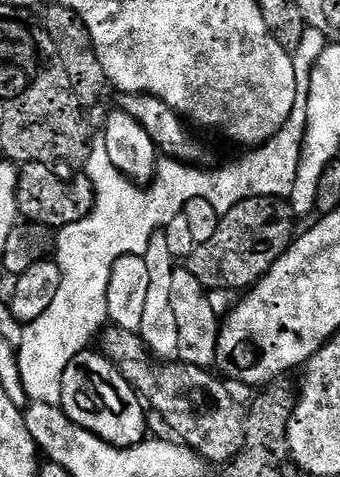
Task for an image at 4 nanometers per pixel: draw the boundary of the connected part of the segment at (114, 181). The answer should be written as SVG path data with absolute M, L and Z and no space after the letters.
M306 31L300 46L292 52L293 69L296 71L296 99L288 121L265 144L220 168L204 170L198 168L202 166L163 157L159 159L149 186L142 187L116 170L108 156L105 135L93 137L84 162L84 174L93 184L93 210L80 221L57 231L54 261L61 274L60 289L56 290L56 297L44 314L21 329L17 363L24 393L31 401L54 407L61 405L64 370L76 354L91 345L90 340L93 337L95 339L109 321L107 292L112 266L121 257L145 257L149 242L161 227L160 214L166 216L171 213L170 192L186 192L189 197L203 197L212 203L220 216L244 199L252 197L289 199L296 184L296 170L299 169L299 156L307 128L311 70L320 58L323 47L323 33Z

